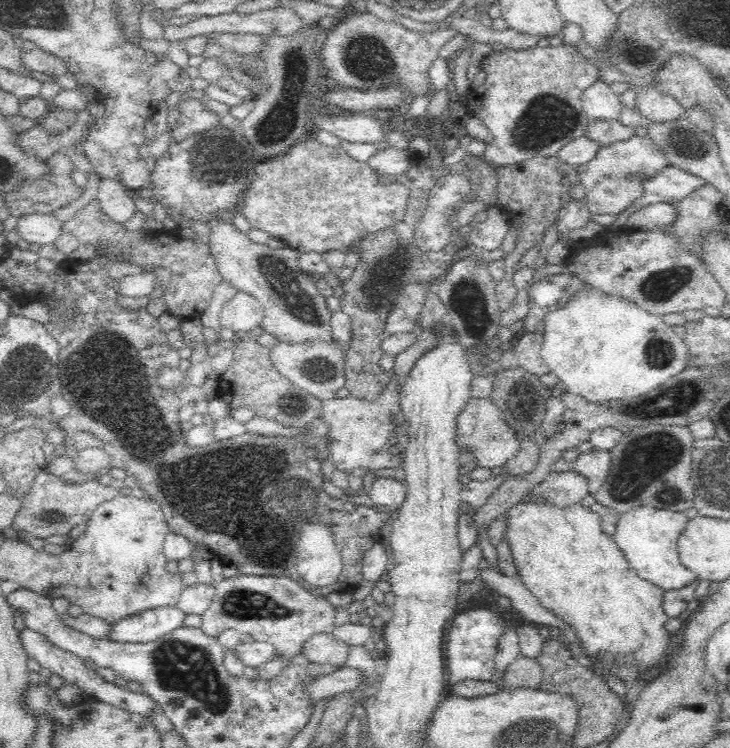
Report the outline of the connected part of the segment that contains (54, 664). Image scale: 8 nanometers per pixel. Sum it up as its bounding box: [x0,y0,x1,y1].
[16,626,155,718]

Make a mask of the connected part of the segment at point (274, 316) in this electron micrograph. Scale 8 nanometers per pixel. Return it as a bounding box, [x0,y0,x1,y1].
[209,219,333,340]

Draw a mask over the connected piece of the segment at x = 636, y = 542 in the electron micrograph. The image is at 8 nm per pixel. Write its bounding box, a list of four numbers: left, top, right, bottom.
[613,507,699,592]

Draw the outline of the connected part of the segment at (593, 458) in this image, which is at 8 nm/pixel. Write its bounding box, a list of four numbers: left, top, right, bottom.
[571,448,611,497]

